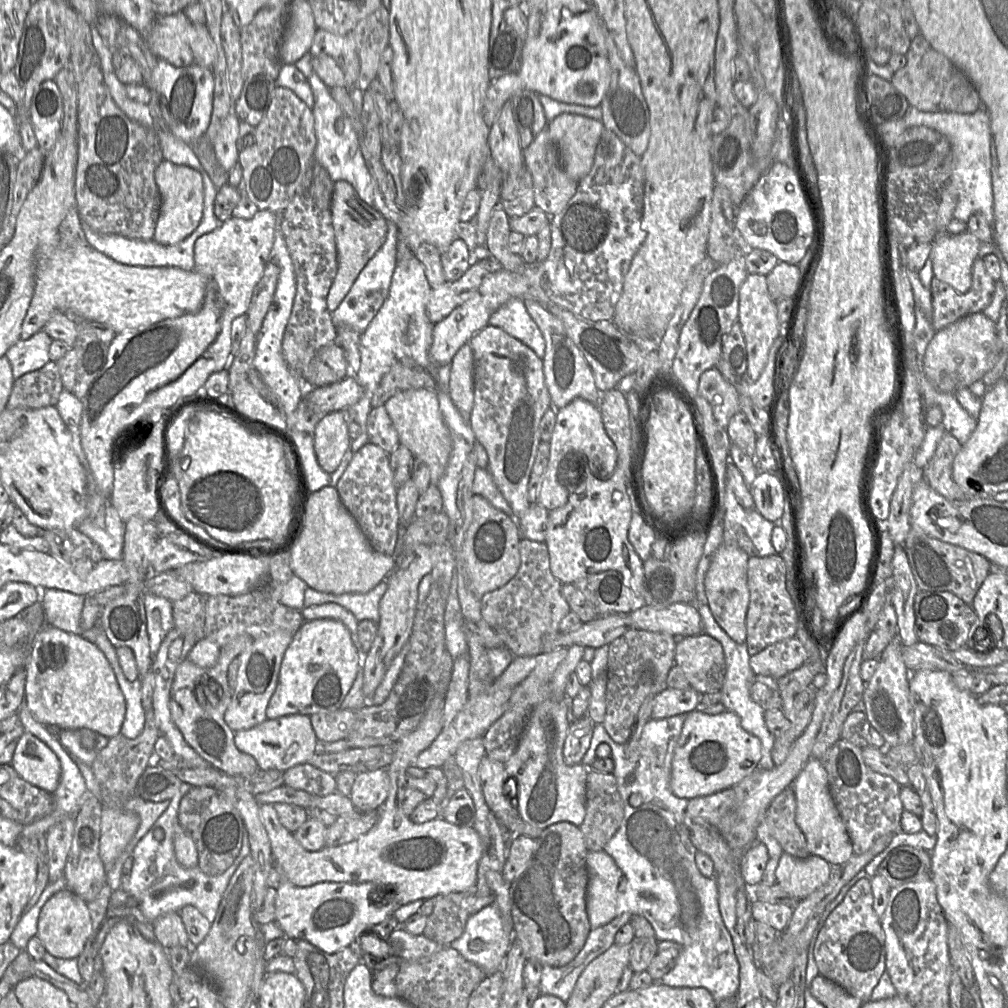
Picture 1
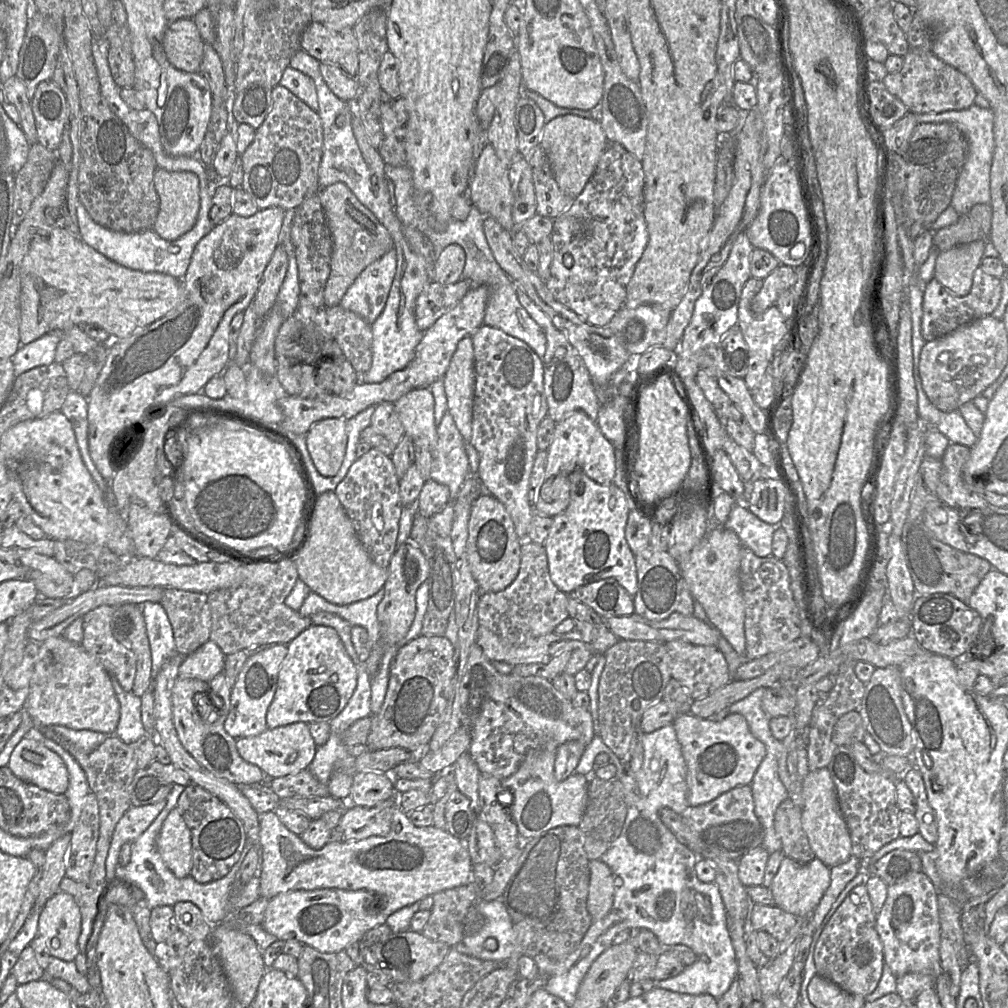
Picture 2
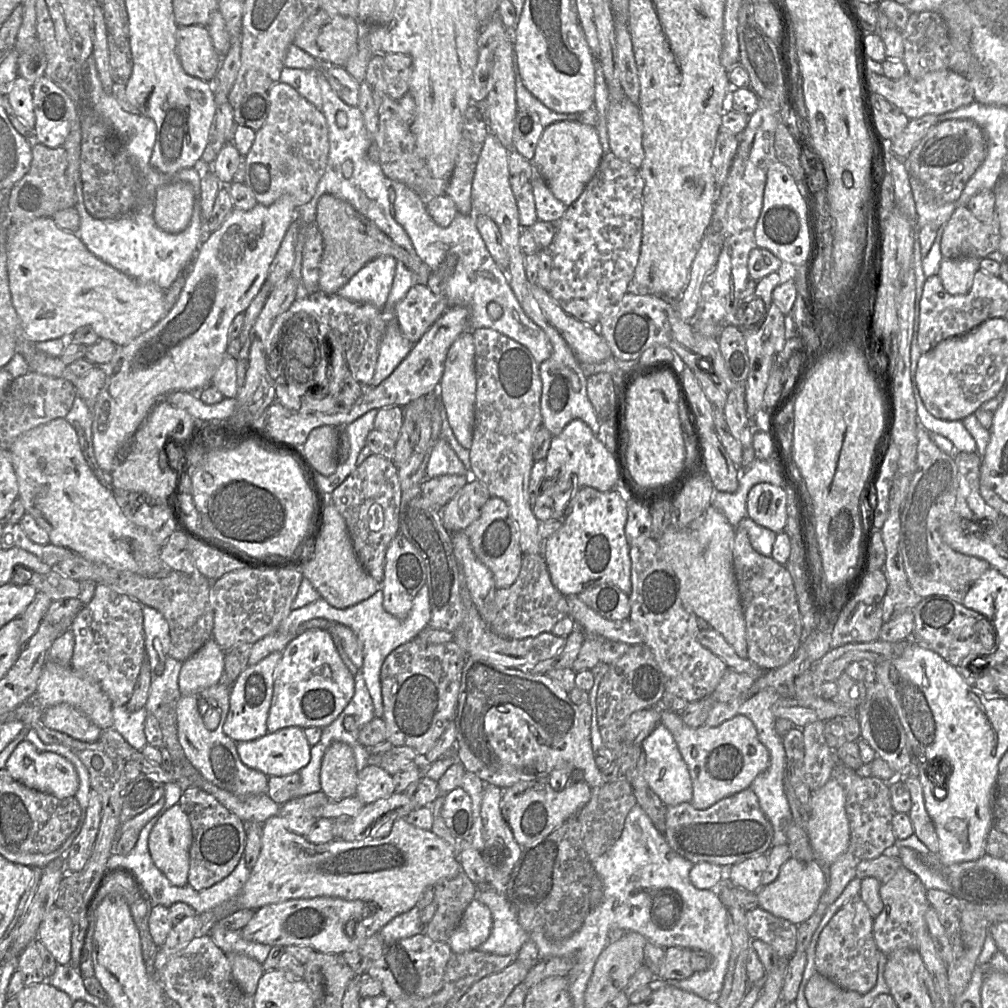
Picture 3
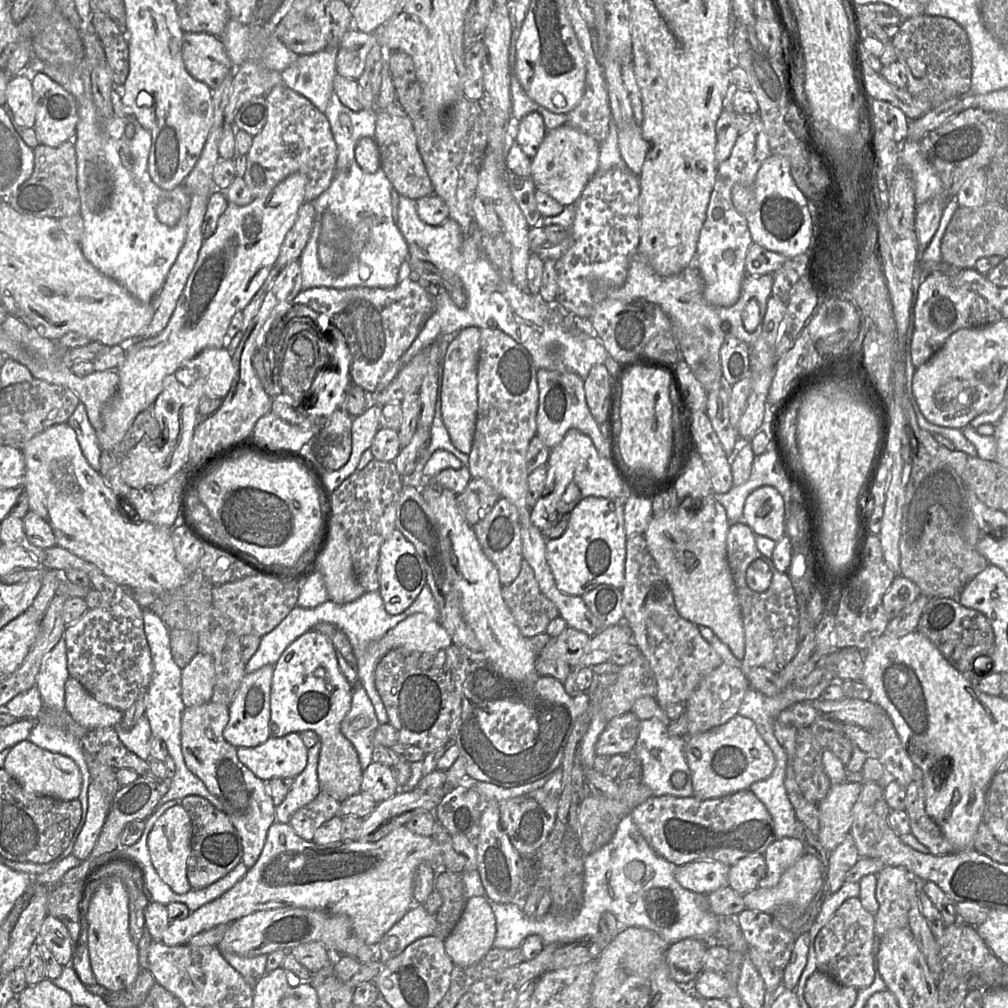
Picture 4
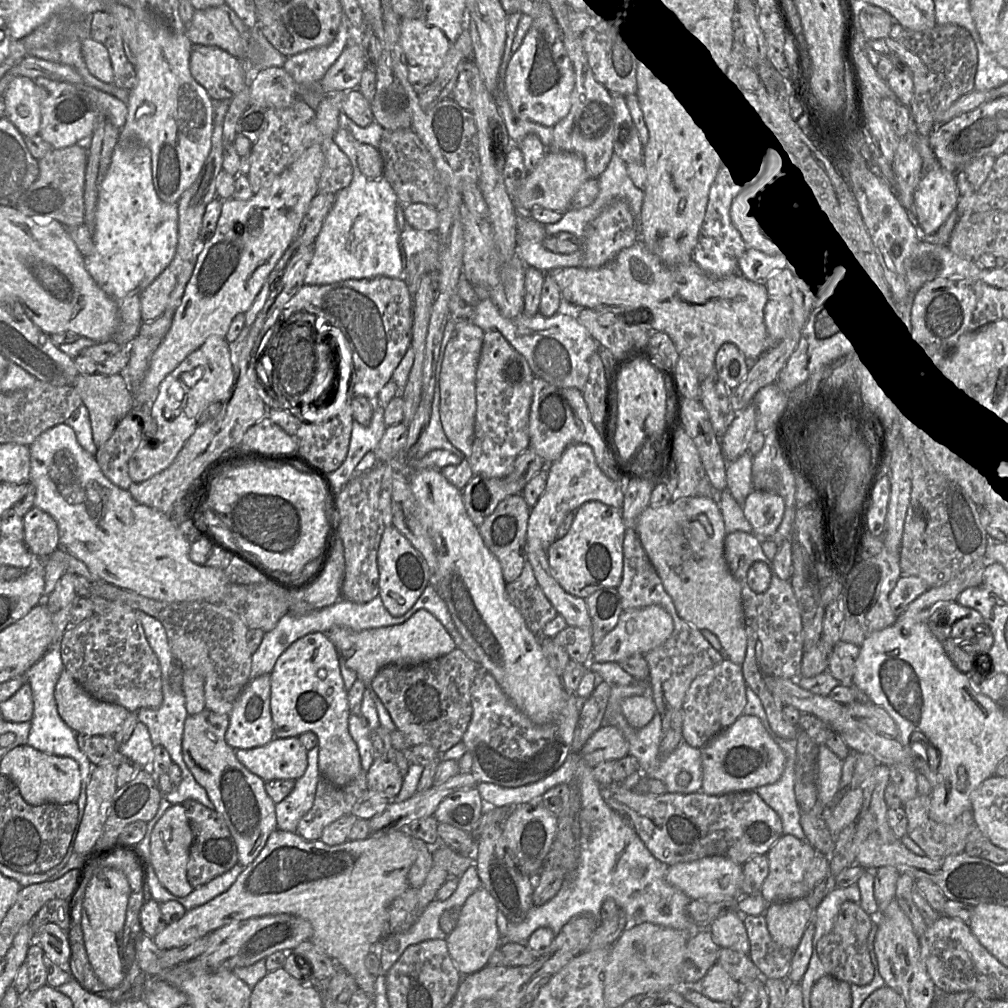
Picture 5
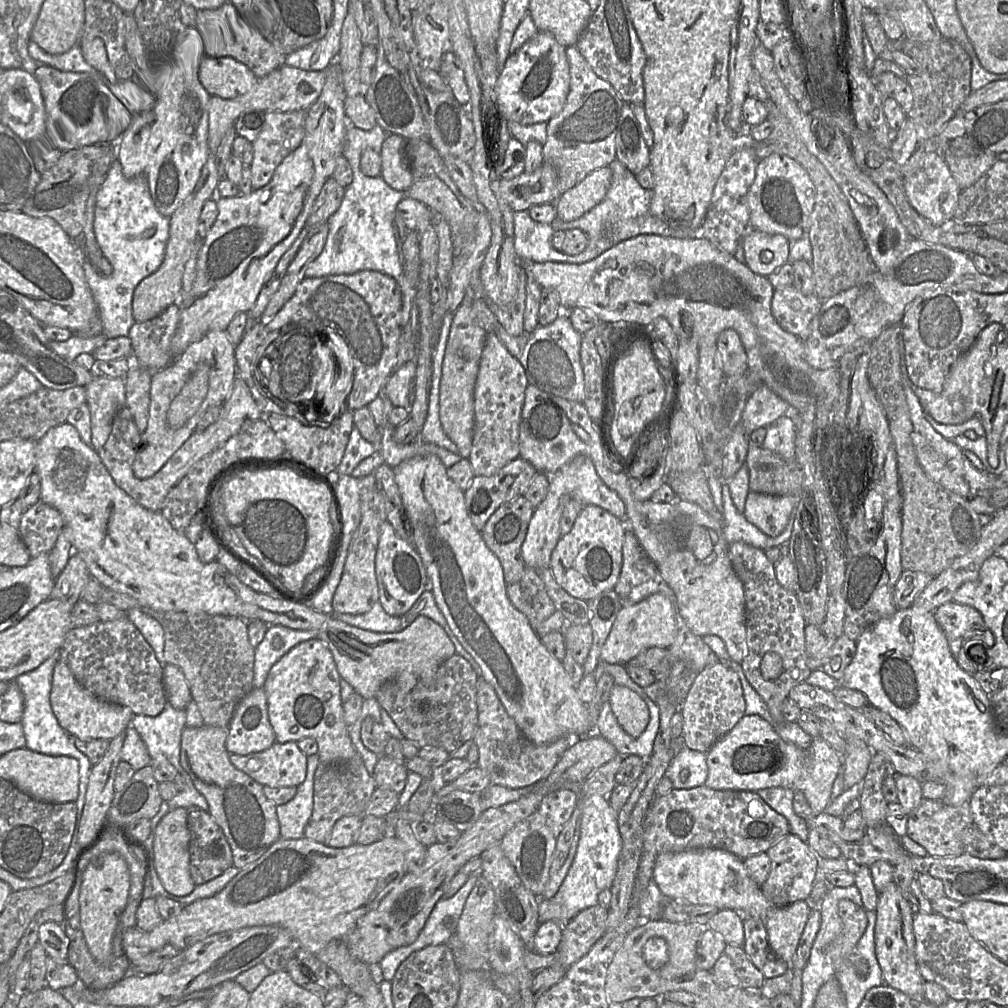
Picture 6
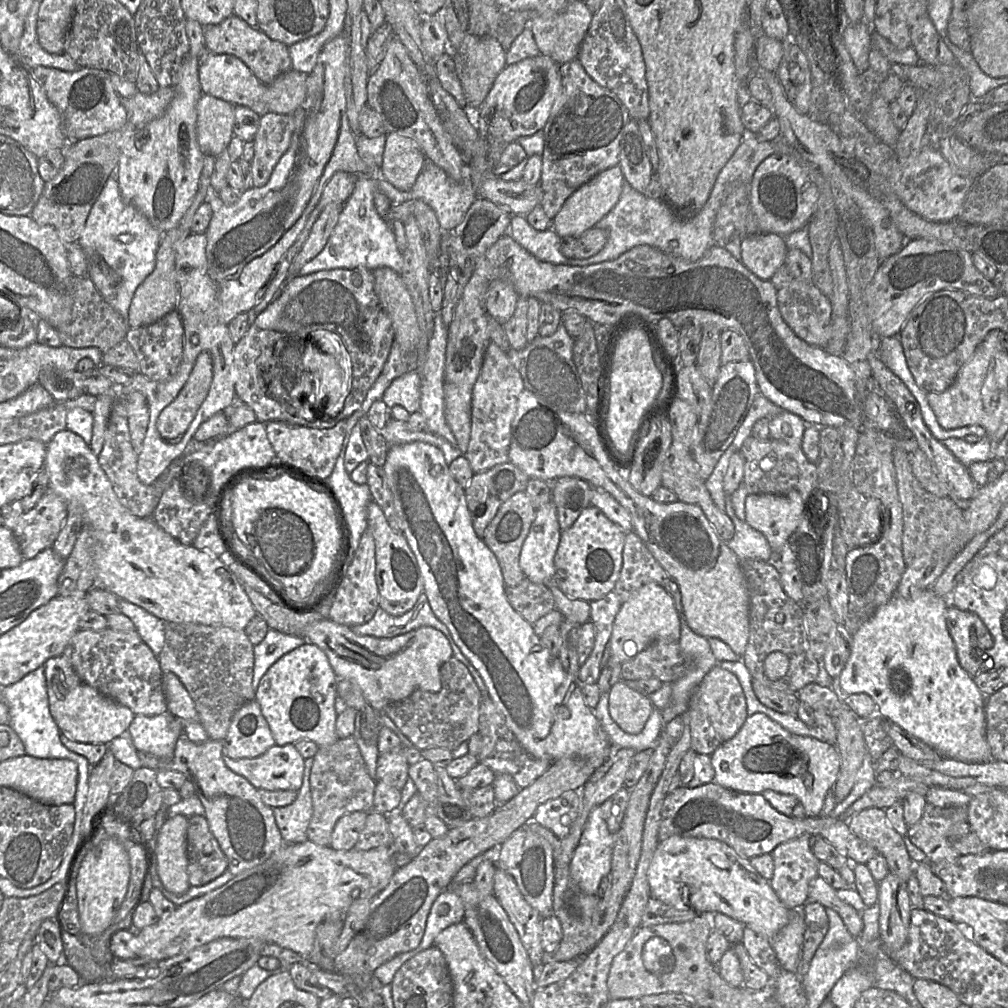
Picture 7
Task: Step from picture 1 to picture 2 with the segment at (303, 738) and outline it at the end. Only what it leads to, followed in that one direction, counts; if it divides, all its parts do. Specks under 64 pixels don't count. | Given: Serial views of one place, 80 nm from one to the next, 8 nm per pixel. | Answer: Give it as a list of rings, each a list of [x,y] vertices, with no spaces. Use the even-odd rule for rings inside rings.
[[[295,722],[273,729],[267,728],[256,736],[236,739],[236,749],[247,762],[256,765],[269,778],[278,778],[295,774],[307,769],[315,756],[317,745],[305,722]]]

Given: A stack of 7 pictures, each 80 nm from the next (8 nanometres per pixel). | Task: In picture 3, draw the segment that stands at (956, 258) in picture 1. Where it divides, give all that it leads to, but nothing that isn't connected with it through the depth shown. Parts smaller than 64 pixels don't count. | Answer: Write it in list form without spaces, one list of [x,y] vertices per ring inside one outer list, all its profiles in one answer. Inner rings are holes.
[[[943,258],[938,276],[944,289],[952,296],[966,295],[973,284],[975,273],[980,269],[979,258]]]

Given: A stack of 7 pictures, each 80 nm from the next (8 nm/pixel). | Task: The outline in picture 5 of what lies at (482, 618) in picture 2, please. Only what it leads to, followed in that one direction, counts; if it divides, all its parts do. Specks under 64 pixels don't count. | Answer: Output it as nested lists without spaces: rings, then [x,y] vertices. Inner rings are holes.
[[[527,560],[520,576],[506,583],[505,591],[509,602],[522,615],[533,634],[539,634],[546,623],[557,616],[557,611],[544,595]]]

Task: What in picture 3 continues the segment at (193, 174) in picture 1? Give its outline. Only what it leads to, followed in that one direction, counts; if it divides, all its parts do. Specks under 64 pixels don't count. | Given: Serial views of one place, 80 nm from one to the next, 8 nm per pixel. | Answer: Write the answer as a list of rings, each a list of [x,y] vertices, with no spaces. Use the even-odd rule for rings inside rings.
[[[186,182],[165,184],[157,188],[154,220],[165,232],[177,234],[187,228],[194,209],[194,191]]]

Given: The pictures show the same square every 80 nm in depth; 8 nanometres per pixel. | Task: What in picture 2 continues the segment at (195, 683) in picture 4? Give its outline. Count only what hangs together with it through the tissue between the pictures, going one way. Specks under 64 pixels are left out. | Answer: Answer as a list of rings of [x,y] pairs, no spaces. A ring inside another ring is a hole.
[[[209,639],[185,657],[179,668],[178,678],[195,678],[209,682],[224,671],[225,657],[220,647]]]

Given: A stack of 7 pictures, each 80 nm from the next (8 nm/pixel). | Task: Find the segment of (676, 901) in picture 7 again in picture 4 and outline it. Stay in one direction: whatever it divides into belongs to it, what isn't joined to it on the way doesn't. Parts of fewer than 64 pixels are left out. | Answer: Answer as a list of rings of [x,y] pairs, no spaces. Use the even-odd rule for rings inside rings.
[[[697,860],[677,867],[675,879],[685,889],[709,894],[728,885],[730,867],[715,860]]]

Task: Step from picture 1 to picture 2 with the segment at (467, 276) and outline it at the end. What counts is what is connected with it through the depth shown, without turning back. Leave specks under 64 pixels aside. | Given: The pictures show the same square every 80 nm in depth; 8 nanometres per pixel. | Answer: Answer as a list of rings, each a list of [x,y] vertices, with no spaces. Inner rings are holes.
[[[460,279],[458,282],[443,285],[431,281],[418,296],[415,307],[415,320],[418,328],[425,332],[444,314],[452,310],[474,285]]]

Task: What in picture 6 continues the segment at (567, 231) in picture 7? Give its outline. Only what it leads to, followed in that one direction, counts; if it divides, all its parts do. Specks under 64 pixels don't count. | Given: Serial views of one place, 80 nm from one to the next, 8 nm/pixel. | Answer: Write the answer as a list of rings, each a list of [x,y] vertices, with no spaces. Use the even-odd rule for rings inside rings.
[[[609,167],[590,173],[556,200],[557,219],[570,222],[583,216],[604,199],[611,181],[612,172]]]

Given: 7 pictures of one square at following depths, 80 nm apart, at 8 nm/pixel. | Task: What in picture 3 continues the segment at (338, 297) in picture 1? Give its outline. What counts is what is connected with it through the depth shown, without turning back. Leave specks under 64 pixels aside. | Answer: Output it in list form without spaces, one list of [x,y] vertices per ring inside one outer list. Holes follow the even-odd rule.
[[[324,194],[318,200],[317,225],[323,237],[323,255],[320,263],[319,290],[325,294],[337,294],[365,264],[383,256],[393,256],[402,261],[418,276],[418,283],[426,283],[432,270],[417,255],[396,245],[374,222],[359,213],[350,203]]]

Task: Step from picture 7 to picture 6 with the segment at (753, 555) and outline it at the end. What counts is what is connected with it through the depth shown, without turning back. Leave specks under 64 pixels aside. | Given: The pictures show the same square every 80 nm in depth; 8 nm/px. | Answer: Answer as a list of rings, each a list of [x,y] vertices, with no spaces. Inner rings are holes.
[[[724,482],[722,485],[722,500],[723,534],[727,543],[731,544],[740,541],[766,550],[768,536],[751,524],[744,514],[736,509],[729,486]]]

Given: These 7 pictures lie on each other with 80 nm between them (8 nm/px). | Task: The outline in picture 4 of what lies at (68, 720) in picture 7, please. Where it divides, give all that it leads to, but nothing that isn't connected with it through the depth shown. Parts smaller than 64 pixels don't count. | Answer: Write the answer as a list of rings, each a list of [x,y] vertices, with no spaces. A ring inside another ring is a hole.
[[[74,678],[65,683],[65,709],[87,730],[115,727],[120,724],[123,712],[101,704]]]

